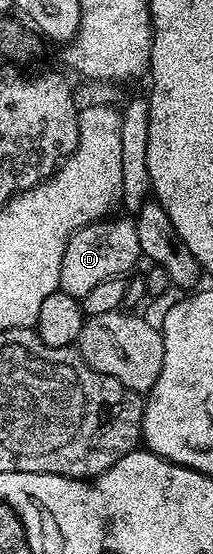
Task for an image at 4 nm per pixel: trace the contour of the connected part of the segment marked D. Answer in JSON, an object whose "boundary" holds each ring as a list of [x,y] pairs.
{"boundary":[[[105,217],[98,223],[86,225],[70,237],[62,253],[59,290],[72,295],[75,299],[83,300],[84,295],[94,289],[94,285],[102,285],[102,281],[107,279],[127,276],[127,271],[136,262],[141,262],[138,229],[135,222],[131,218],[112,218]]]}

